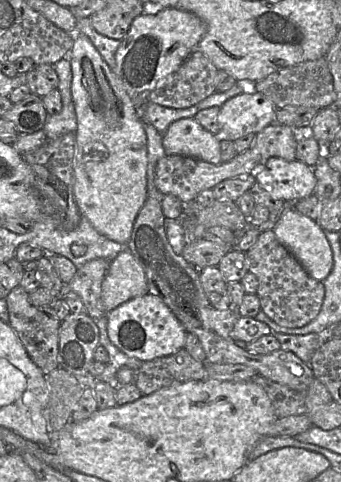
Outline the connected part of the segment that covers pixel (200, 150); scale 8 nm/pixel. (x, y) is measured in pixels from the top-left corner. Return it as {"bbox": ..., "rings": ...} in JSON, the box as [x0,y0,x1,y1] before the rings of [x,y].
{"bbox":[162,118,222,164],"rings":[[[181,118],[171,123],[162,142],[166,154],[189,156],[211,164],[222,163],[220,141],[194,118]]]}

